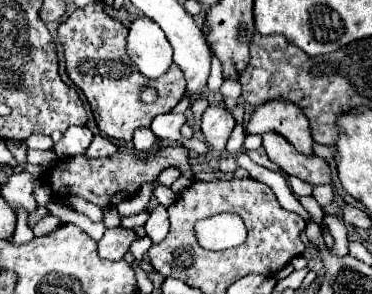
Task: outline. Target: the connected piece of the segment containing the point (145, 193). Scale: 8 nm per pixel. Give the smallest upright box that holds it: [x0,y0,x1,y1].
[117,184,151,218]

